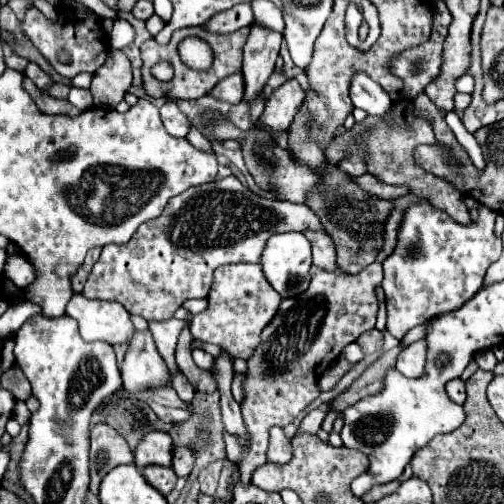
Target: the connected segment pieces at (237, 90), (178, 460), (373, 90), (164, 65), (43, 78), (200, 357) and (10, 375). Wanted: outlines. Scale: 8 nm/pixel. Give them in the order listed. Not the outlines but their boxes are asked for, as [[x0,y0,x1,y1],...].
[[211,74,243,104],[173,448,195,476],[349,70,393,116],[152,62,173,82],[27,64,51,90],[192,349,213,370],[1,366,31,402]]

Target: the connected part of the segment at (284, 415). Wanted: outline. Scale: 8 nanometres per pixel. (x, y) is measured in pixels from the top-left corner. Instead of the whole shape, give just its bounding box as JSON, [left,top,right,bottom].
[225,262,383,484]

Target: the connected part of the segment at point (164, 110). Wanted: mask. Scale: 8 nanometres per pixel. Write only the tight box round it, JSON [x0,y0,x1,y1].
[161,102,191,138]

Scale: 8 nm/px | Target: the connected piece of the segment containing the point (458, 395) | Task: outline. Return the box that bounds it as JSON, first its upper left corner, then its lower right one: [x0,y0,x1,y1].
[447,378,467,404]

